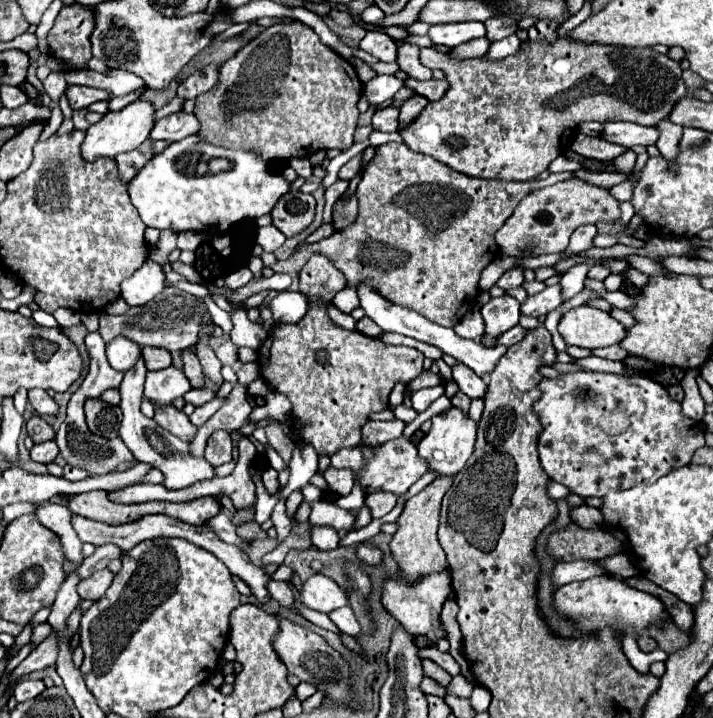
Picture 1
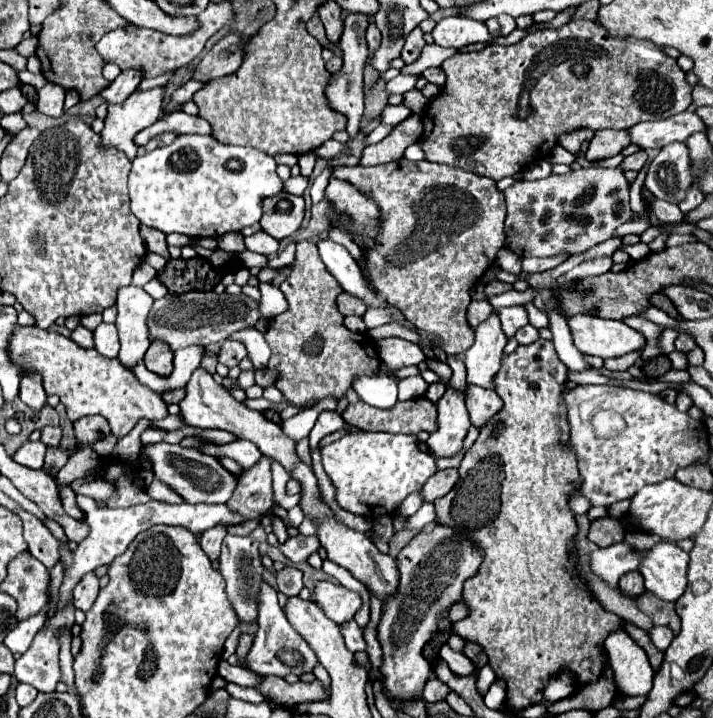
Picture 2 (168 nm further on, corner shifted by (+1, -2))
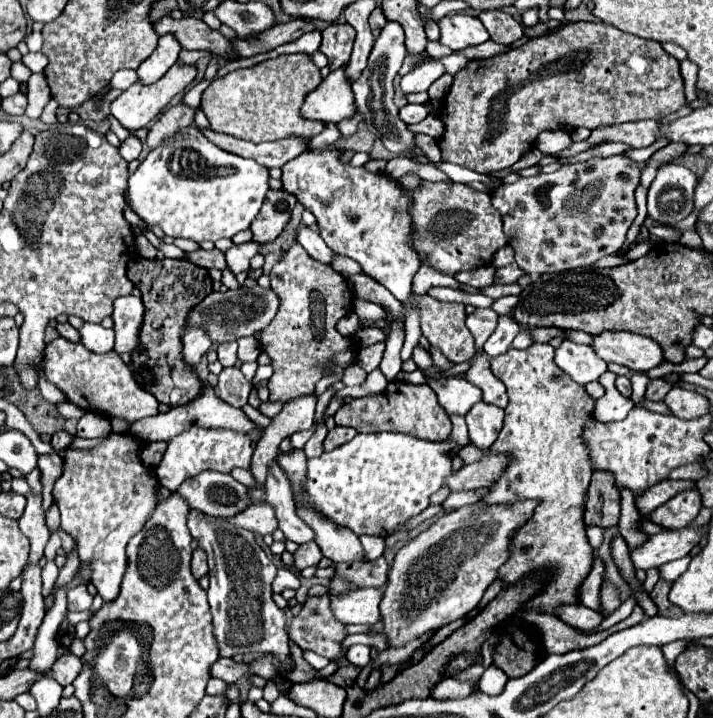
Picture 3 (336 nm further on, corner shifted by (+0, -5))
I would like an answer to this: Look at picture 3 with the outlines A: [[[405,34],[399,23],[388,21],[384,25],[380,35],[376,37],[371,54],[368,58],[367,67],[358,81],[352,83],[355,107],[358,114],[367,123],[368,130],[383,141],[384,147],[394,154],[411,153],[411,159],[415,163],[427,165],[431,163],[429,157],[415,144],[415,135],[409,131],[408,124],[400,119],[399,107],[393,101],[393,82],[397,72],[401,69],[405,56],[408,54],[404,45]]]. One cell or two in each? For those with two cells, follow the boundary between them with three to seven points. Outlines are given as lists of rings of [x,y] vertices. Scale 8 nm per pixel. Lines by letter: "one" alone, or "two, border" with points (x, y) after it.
A: one

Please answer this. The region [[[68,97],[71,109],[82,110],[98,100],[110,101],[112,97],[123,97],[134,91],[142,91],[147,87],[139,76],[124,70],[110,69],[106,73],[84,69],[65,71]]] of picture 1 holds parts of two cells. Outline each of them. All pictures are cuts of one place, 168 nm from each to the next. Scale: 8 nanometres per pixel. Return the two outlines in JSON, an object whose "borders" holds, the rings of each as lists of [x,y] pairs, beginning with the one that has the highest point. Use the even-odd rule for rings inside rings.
{"borders":[[[[84,69],[77,71],[65,71],[65,81],[68,85],[93,87],[111,93],[112,97],[123,97],[134,91],[142,91],[147,87],[139,76],[124,70],[110,69],[106,73]]],[[[68,85],[65,93],[73,111],[87,108],[98,100],[110,101],[112,99],[111,93],[106,90],[86,86]]]]}

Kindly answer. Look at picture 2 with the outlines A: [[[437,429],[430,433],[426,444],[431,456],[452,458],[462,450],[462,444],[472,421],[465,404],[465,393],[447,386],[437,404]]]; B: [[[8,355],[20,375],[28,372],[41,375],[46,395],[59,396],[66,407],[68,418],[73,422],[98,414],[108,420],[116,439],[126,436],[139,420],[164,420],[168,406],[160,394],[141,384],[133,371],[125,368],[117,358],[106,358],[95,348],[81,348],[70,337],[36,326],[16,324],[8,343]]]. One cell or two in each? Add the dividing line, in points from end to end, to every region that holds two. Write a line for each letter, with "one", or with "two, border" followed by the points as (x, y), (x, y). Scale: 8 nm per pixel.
A: one
B: one

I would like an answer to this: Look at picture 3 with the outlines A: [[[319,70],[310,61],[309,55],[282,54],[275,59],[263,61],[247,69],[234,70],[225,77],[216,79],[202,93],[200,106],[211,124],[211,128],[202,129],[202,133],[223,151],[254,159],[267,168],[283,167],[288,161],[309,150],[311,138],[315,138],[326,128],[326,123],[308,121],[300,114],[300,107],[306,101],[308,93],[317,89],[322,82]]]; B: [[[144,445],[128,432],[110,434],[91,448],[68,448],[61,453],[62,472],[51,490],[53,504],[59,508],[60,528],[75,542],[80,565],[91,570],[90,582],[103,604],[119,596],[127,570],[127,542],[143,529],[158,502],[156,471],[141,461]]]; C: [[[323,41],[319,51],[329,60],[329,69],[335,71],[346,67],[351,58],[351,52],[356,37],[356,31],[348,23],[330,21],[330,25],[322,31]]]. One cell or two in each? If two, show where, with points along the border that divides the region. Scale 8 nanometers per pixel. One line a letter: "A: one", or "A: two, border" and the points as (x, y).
A: two, border (209, 128), (255, 143), (290, 135), (301, 135), (309, 140)
B: one
C: one

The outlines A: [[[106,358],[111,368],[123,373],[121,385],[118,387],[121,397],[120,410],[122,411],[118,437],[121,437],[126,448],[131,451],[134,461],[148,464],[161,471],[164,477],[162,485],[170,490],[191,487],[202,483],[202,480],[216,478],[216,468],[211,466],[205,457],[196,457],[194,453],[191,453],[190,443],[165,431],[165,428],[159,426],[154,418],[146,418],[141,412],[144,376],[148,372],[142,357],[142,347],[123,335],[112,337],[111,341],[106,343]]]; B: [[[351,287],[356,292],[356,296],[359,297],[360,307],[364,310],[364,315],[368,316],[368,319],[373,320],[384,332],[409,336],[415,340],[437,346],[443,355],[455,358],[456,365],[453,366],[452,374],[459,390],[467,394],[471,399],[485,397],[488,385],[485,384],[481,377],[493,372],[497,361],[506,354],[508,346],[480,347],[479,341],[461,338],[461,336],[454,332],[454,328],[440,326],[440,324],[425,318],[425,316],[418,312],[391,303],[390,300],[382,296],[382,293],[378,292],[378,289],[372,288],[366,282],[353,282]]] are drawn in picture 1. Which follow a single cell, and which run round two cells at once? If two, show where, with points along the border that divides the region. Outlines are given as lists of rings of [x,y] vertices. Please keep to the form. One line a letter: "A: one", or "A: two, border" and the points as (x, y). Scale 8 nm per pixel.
A: two, border (141, 355), (133, 364), (123, 373)
B: two, border (456, 363), (464, 363), (480, 377)

